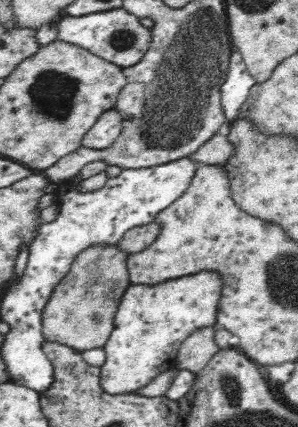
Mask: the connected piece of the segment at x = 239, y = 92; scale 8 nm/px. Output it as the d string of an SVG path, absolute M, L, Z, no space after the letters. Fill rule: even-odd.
M238 50L232 52L230 56L230 72L226 82L222 84L222 108L226 114L228 122L234 122L242 110L242 104L246 104L246 100L250 98L250 90L256 86L258 82L252 78L252 74L248 72L248 66L244 64L242 56Z

